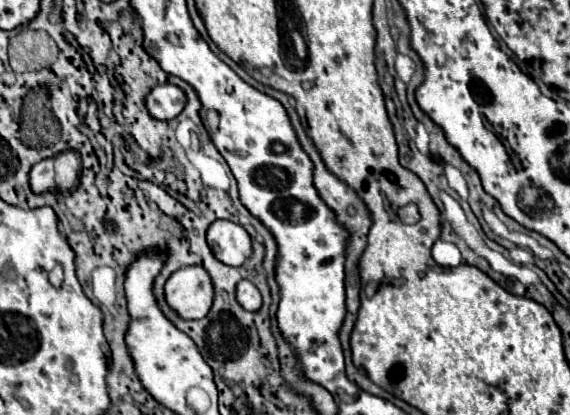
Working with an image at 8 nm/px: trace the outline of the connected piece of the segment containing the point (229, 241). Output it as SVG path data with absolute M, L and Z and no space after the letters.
M214 221L208 229L208 243L214 255L232 267L240 267L252 257L252 237L232 221Z

